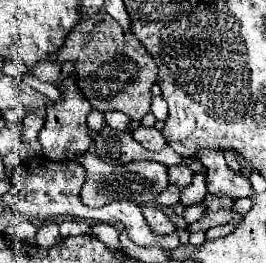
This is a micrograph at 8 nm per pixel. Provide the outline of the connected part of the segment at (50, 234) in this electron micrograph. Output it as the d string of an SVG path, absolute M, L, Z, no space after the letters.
M57 219L45 221L45 223L39 227L35 239L37 239L37 245L41 245L41 247L51 247L51 245L55 245L55 241L61 241Z

